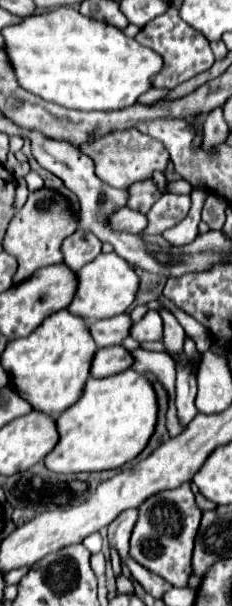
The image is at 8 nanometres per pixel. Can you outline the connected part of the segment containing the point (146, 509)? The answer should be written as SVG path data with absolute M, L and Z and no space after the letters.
M191 482L149 496L139 506L139 520L135 522L131 534L129 556L135 558L139 564L143 564L147 570L163 576L173 586L183 588L187 584L187 578L191 576L191 554L193 554L193 540L199 528L199 520L201 520L201 510L195 504Z

